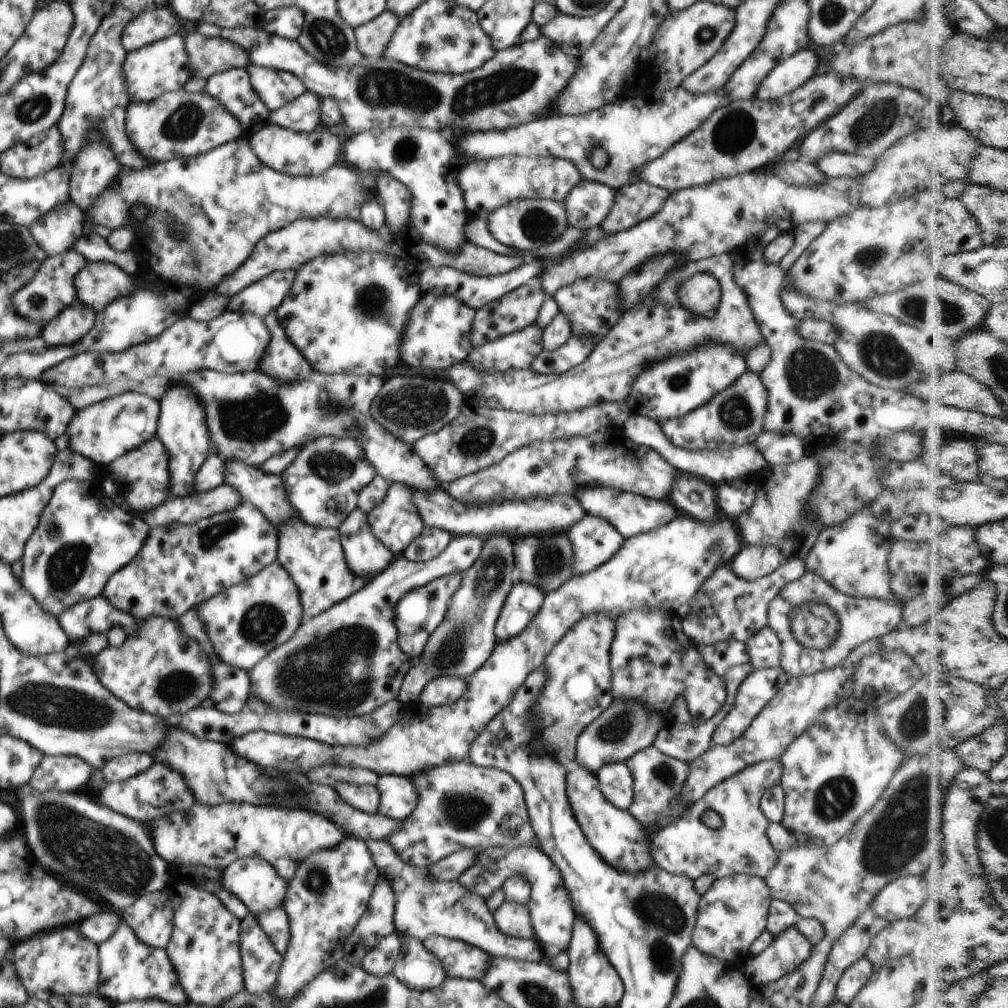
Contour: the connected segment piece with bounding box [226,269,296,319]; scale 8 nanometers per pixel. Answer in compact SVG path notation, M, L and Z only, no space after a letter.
M275 271L228 298L226 311L250 312L264 319L277 310L294 284L296 271Z

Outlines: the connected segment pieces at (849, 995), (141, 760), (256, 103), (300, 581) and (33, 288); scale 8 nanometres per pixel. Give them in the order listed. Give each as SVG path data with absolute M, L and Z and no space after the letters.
M860 958L852 966L848 966L838 982L836 988L836 1000L850 1007L854 996L860 992L872 975L873 965L865 958Z
M130 752L114 758L101 769L106 783L123 782L144 773L152 766L154 758L146 752Z
M234 68L214 74L206 82L205 92L219 100L222 106L240 122L244 131L242 137L245 139L249 139L252 137L252 133L269 123L272 113L268 111L264 102L256 95L254 88L252 88L252 82L250 82L250 74L248 74L246 68Z
M226 458L224 464L224 484L236 488L242 501L254 504L274 524L278 532L277 560L298 588L304 619L326 612L328 608L346 600L369 583L368 578L354 576L348 568L338 529L310 527L302 522L302 518L288 500L280 474L266 474L260 467L248 466L242 460Z
M70 250L56 256L46 255L40 262L40 268L34 274L34 278L12 294L12 304L14 304L16 314L20 314L20 318L28 322L45 325L52 318L56 318L62 310L73 306L78 301L74 277L87 266L87 263L82 254Z

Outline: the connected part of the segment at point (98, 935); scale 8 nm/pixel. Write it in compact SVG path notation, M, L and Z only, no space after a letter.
M104 908L77 926L82 936L86 936L94 944L100 945L102 942L108 941L108 938L112 938L112 934L120 928L122 923L123 919L120 913L114 913Z

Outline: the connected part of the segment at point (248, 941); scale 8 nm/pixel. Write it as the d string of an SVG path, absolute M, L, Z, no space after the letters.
M254 915L240 922L240 953L243 982L248 994L264 994L276 985L282 956Z

